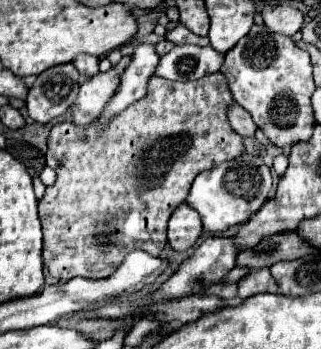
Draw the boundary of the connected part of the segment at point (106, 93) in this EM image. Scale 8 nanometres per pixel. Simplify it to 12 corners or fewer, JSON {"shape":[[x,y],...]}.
{"shape":[[125,67],[99,73],[79,87],[75,125],[87,127],[119,87]]}

